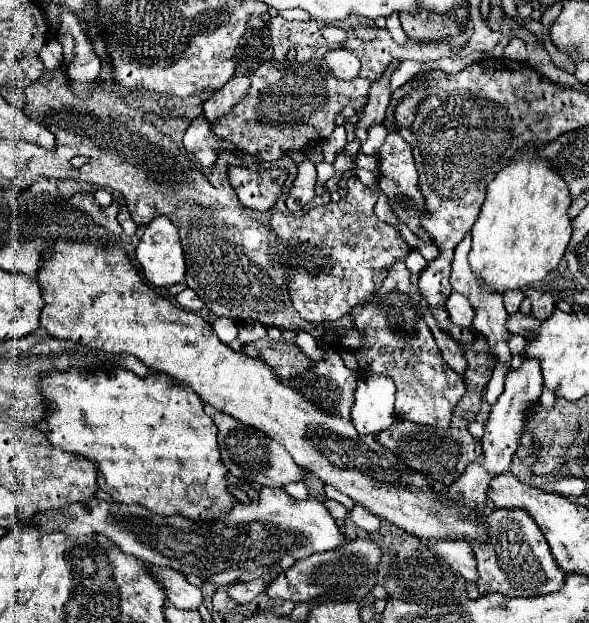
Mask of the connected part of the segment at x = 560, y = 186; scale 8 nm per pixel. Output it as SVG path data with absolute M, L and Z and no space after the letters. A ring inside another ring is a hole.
M536 153L516 157L512 165L504 167L504 171L500 171L488 185L486 201L470 231L472 249L468 255L468 263L482 289L488 293L506 293L510 289L530 287L542 281L552 269L556 269L572 235L568 219L570 203L572 199L568 197L568 187L564 185L564 179L548 165L548 161L540 161Z

